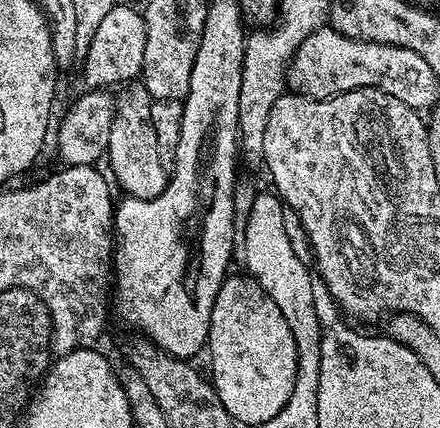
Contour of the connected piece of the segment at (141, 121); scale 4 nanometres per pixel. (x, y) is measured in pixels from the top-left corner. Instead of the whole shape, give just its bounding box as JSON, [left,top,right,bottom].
[105,80,169,200]

